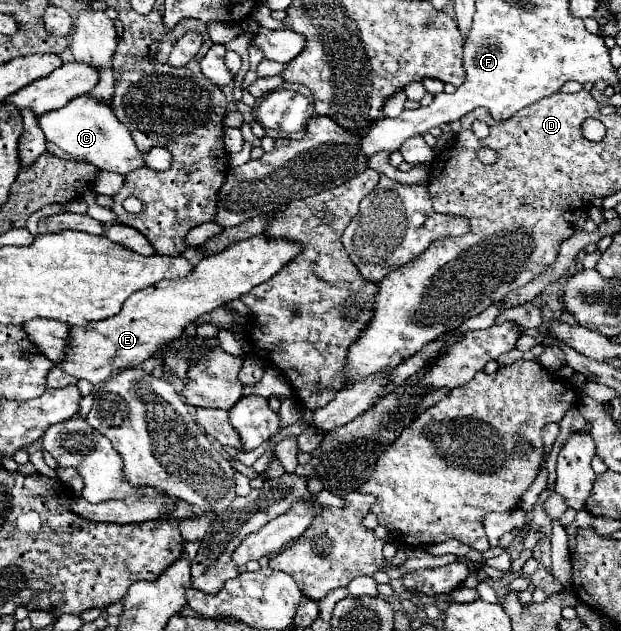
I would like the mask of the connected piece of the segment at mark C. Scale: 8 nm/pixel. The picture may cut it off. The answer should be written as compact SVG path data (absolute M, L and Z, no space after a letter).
M78 96L66 106L40 116L38 122L46 136L46 152L56 158L86 160L100 170L118 174L128 174L142 166L152 170L168 170L172 166L172 154L168 148L152 148L150 152L140 152L126 126L114 116L112 108L90 96Z

